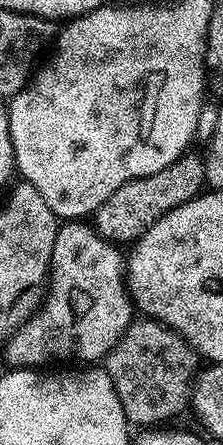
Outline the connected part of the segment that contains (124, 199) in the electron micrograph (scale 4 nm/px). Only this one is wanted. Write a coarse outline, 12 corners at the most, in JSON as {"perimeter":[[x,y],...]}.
{"perimeter":[[182,154],[95,210],[107,242],[134,243],[199,197],[207,168]]}

